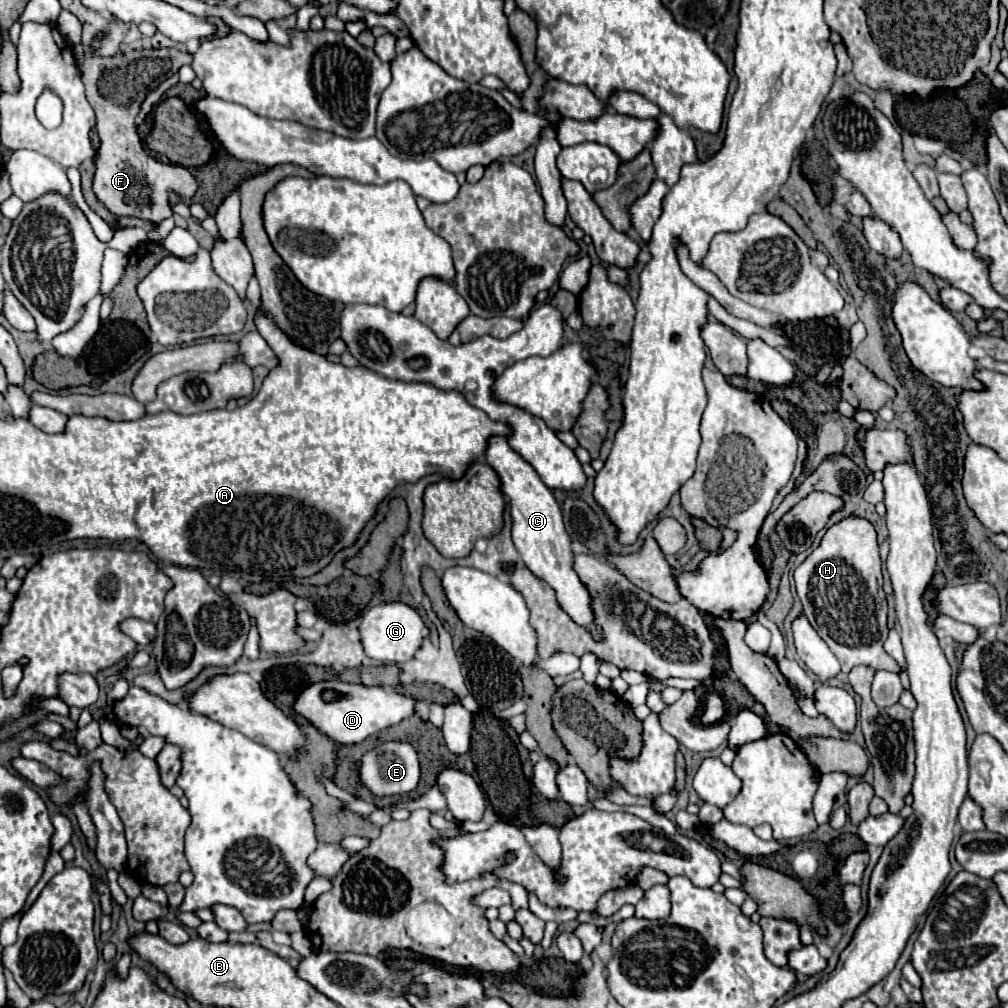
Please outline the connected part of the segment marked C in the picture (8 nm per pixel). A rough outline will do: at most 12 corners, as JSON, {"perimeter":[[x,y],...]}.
{"perimeter":[[503,437],[487,463],[511,499],[523,563],[593,639],[593,597],[573,569],[561,507]]}

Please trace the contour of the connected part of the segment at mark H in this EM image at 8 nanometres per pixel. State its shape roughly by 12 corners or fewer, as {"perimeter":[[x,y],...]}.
{"perimeter":[[827,529],[795,571],[803,613],[843,673],[901,673],[883,649],[877,533]]}

